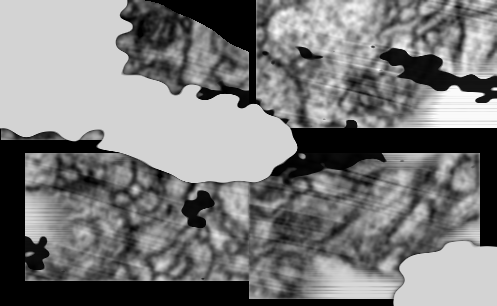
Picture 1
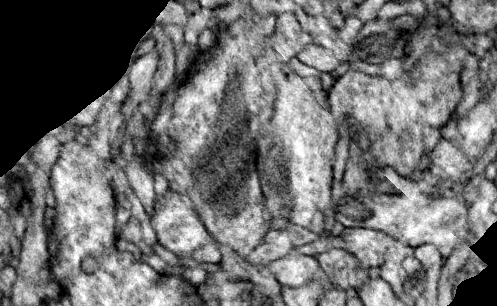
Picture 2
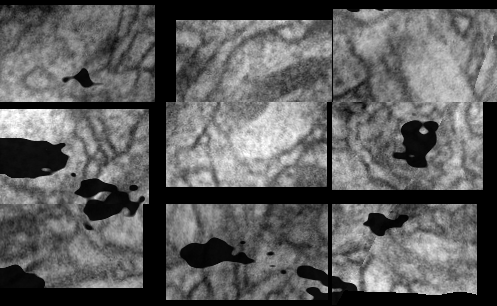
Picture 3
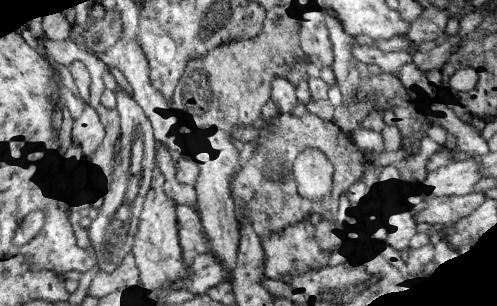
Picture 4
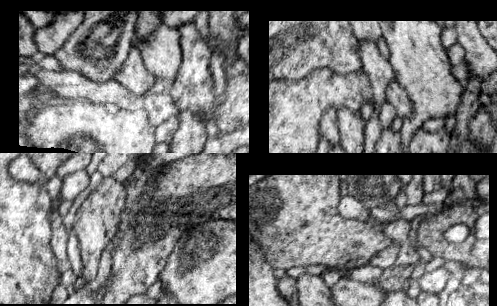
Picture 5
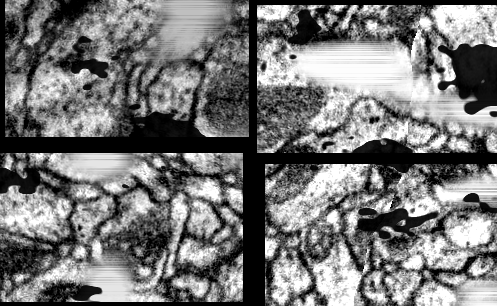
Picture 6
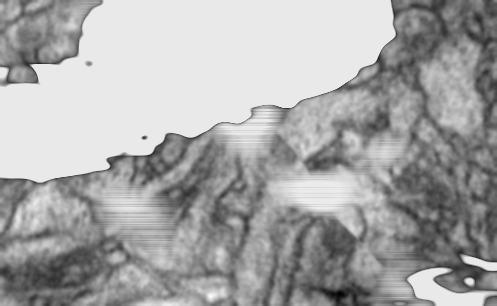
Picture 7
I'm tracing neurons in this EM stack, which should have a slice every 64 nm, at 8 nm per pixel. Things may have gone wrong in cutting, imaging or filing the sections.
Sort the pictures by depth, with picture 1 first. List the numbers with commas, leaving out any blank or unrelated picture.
1, 4, 7, 3, 5, 2, 6

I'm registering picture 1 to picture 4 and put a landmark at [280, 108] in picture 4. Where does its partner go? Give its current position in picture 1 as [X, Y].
[110, 180]

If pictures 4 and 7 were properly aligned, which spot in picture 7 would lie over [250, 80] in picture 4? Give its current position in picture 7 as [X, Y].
[325, 118]

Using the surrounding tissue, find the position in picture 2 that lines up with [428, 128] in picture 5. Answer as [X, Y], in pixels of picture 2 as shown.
[363, 0]

